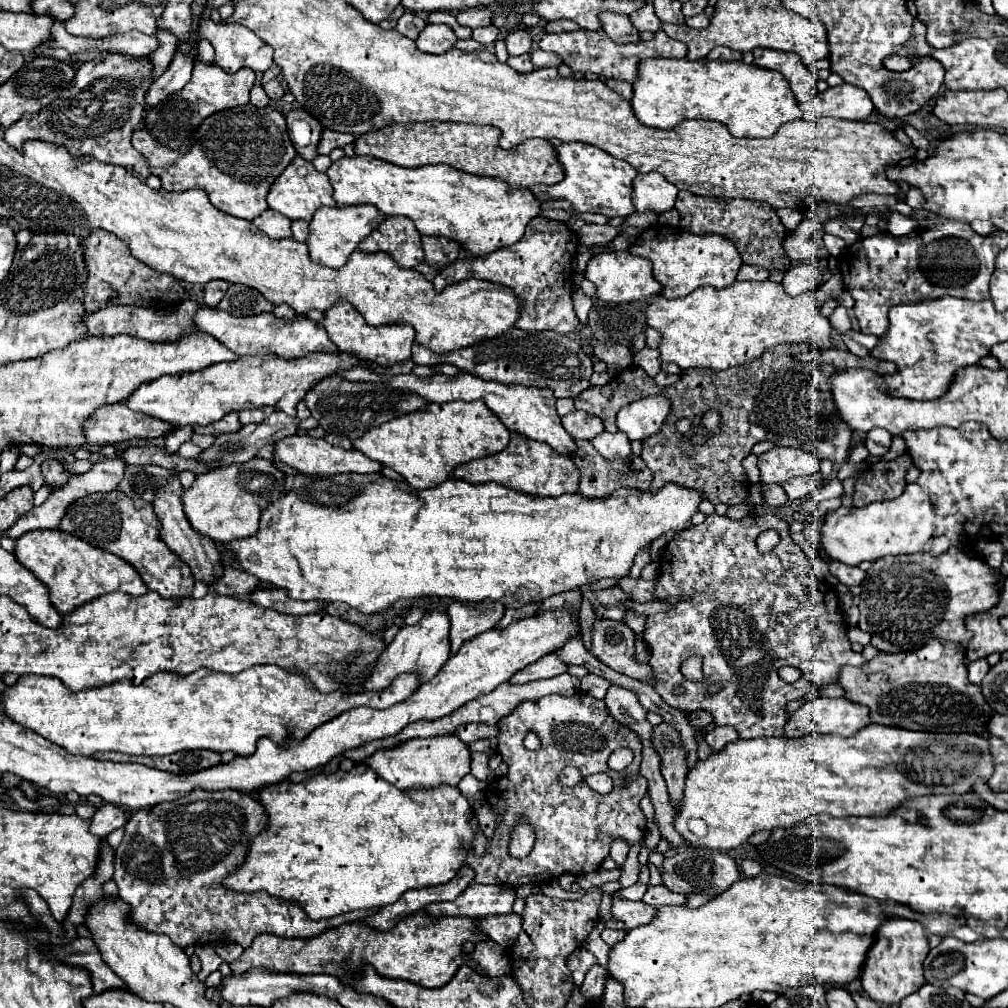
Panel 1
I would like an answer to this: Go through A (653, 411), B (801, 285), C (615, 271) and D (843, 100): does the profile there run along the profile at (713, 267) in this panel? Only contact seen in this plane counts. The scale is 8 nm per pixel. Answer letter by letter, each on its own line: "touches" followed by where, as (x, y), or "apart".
A: apart
B: apart
C: touches (651, 268)
D: apart

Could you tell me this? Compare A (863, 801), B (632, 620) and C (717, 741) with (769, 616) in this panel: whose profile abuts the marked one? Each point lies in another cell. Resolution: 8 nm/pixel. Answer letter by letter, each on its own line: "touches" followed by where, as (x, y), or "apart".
A: touches (760, 736)
B: touches (644, 627)
C: touches (730, 726)

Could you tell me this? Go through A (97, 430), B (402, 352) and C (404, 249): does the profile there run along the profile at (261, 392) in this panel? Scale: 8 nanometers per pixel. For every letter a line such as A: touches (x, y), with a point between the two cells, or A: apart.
A: touches (147, 414)
B: touches (352, 355)
C: apart

